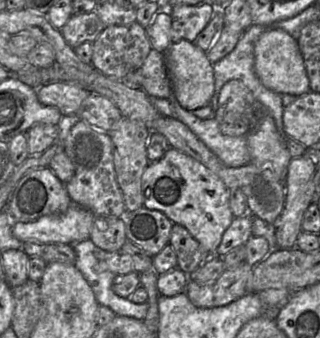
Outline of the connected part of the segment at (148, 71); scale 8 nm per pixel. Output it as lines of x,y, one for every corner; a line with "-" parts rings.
152,48
144,63
138,69
142,75
142,87
151,98
168,99
172,93
172,84
165,63
165,53

